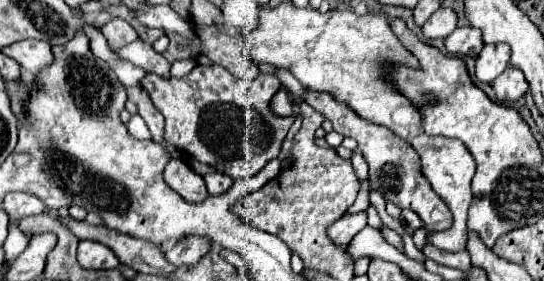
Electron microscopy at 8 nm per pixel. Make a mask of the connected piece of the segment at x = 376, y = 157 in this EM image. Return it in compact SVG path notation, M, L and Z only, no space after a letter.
M277 68L276 77L282 85L292 91L295 97L304 99L316 111L322 113L322 109L332 109L334 131L358 141L358 149L362 151L362 155L370 167L368 181L370 181L372 189L380 191L384 199L400 205L402 209L412 209L414 213L418 213L418 217L424 221L428 231L444 231L444 229L452 227L452 213L450 213L448 205L432 191L432 185L428 183L428 179L424 179L424 175L420 171L418 153L404 139L394 135L388 127L382 127L382 125L370 123L366 119L360 119L358 115L352 115L352 111L348 111L348 107L344 107L342 103L336 103L336 99L332 99L330 95L322 95L318 91L306 91L292 73L286 69Z

